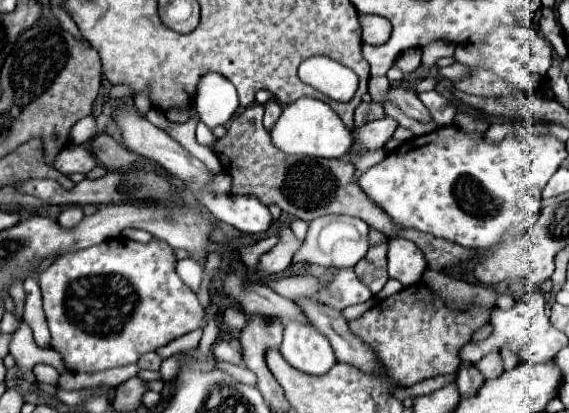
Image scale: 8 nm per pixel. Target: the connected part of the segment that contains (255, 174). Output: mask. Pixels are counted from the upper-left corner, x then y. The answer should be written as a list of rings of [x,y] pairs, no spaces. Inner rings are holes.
[[[253,104],[239,116],[229,122],[227,136],[213,144],[213,152],[223,164],[223,170],[231,174],[233,188],[231,194],[255,194],[265,206],[277,204],[283,212],[301,218],[305,222],[325,216],[325,214],[347,214],[365,220],[371,228],[381,230],[387,238],[407,238],[413,240],[425,254],[427,264],[437,270],[445,266],[453,266],[461,260],[467,260],[475,254],[475,250],[463,248],[459,244],[451,244],[449,240],[435,238],[427,232],[419,232],[415,228],[399,228],[385,216],[385,212],[357,186],[353,174],[355,166],[347,160],[323,160],[323,158],[307,158],[307,156],[287,156],[279,152],[271,144],[269,132],[263,128],[263,106]]]

